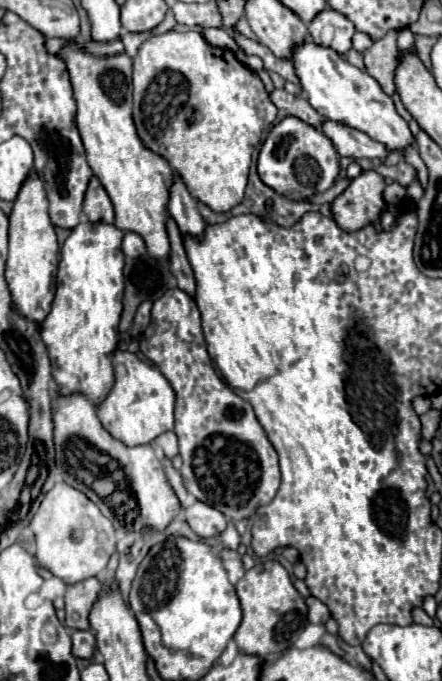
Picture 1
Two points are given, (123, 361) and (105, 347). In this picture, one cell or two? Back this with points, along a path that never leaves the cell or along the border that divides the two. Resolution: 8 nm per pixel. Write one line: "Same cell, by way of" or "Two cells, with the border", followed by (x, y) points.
Two cells, with the border (97, 407), (106, 400), (110, 390), (114, 387), (115, 374), (112, 358), (114, 357), (114, 352), (121, 347)

